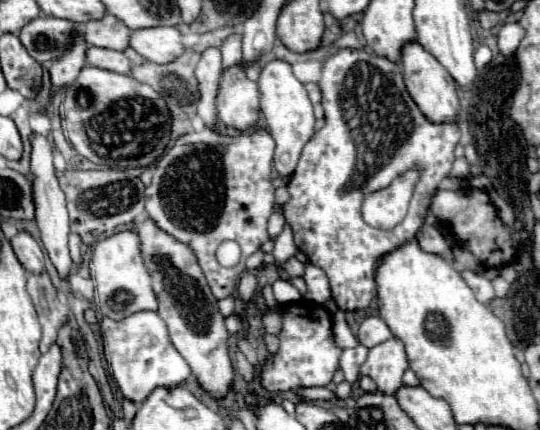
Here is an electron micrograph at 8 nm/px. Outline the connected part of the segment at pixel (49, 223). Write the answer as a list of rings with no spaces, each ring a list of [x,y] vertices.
[[[32,133],[30,135],[30,173],[32,173],[32,195],[34,195],[34,209],[36,209],[36,223],[40,229],[40,237],[42,243],[54,263],[54,267],[58,269],[58,273],[62,277],[66,277],[70,273],[70,253],[68,253],[68,213],[66,213],[66,199],[64,193],[58,185],[56,179],[56,171],[54,171],[54,149],[50,145],[48,135],[40,135],[40,133]]]

